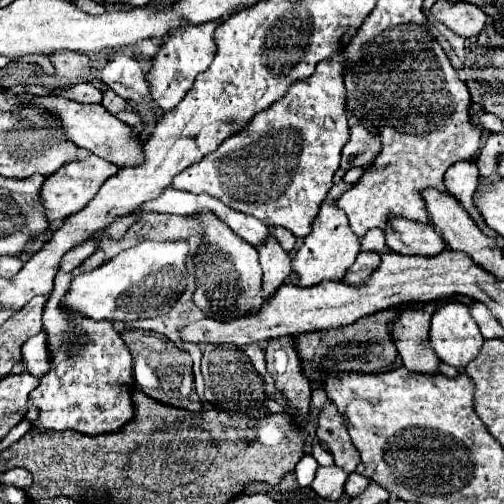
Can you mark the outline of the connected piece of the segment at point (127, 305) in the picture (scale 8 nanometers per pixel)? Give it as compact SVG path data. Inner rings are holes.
M142 241L142 245L122 251L102 267L76 275L60 305L66 311L80 313L94 321L108 319L126 323L144 317L164 315L186 289L186 253L186 241Z

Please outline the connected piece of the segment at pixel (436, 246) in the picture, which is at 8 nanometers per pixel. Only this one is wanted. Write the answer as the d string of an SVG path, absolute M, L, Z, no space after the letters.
M390 217L384 229L388 249L400 255L432 257L446 249L438 231L432 225L418 223L406 217Z

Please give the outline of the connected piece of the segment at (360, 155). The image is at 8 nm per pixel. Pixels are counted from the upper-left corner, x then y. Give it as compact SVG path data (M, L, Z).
M356 121L350 131L350 139L342 151L342 169L348 171L352 167L370 167L380 155L380 147L380 137L364 127L362 121Z

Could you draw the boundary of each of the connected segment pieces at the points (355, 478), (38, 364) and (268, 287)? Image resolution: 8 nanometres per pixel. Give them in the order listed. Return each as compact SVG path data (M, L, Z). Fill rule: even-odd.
M350 473L350 475L348 475L348 481L346 481L346 485L344 485L344 491L346 491L350 497L356 497L356 495L360 495L366 487L368 487L368 479L366 479L364 475Z
M44 331L26 341L24 353L22 353L22 362L34 376L41 377L48 373L48 369L50 369L50 351L48 351Z
M272 237L272 241L268 241L268 245L260 245L258 247L260 253L260 265L264 271L262 277L262 291L264 297L272 297L280 285L284 285L286 277L292 273L292 263L290 263L290 255L280 249L278 241Z

